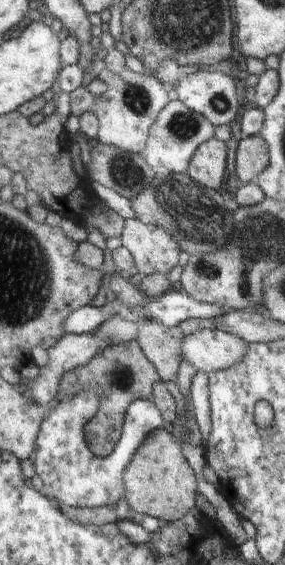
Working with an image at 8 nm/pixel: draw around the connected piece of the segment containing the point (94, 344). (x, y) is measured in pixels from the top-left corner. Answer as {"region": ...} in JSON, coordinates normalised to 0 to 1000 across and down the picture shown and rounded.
{"region":[[[393,559],[386,566],[358,570],[344,581],[302,588],[302,591],[228,591],[196,611],[172,616],[172,639],[154,650],[137,651],[133,665],[112,680],[112,697],[119,697],[119,708],[126,713],[147,719],[179,719],[207,703],[204,694],[214,685],[214,669],[232,660],[253,660],[274,650],[295,648],[330,635],[351,623],[368,623],[393,612],[414,612],[414,609],[435,609],[435,605],[463,605],[481,602],[484,595],[484,572],[414,563],[414,559]]]}

